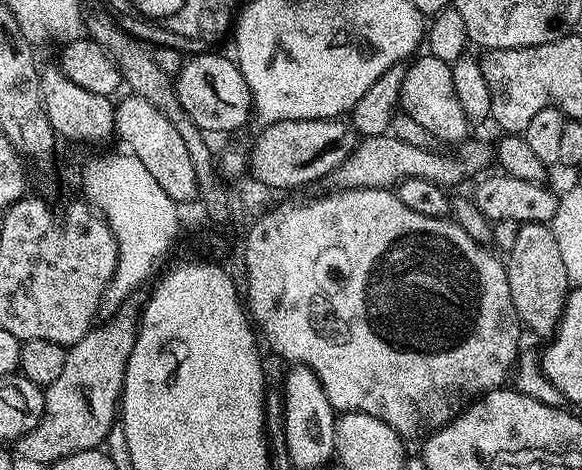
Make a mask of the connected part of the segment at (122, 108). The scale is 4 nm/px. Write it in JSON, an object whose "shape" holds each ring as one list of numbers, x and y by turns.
{"shape":[[126,94,116,101,113,110,113,131,116,139,126,144,128,155,139,158,143,167,151,173,151,178,163,186,163,190,172,200,184,202,199,192,195,169,191,166,190,155,187,154,186,143,175,126,155,106,143,98]]}

